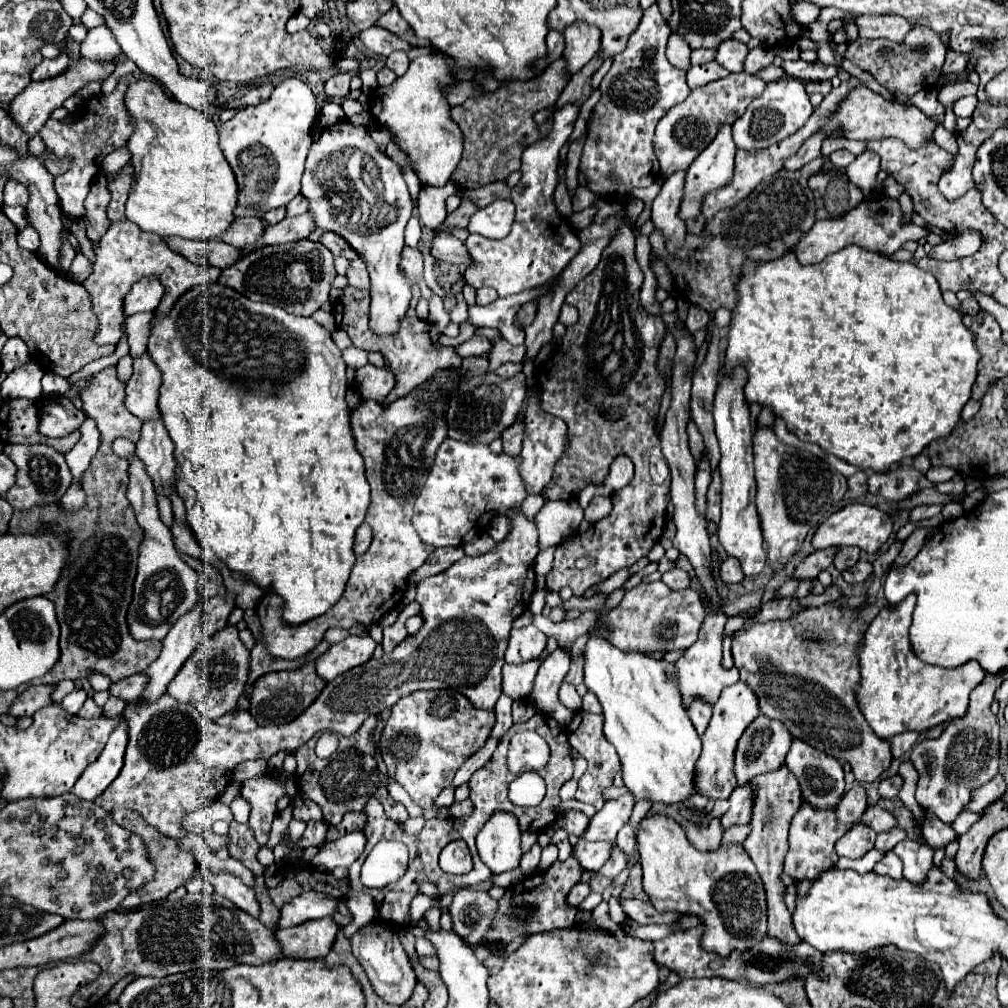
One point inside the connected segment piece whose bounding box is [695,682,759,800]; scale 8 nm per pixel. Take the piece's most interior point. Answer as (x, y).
(736, 708)

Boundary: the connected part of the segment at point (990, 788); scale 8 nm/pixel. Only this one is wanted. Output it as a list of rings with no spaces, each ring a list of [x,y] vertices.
[[[997,773],[987,784],[973,790],[971,802],[965,809],[981,813],[989,804],[1000,799],[1005,789],[1005,779],[1001,773]]]

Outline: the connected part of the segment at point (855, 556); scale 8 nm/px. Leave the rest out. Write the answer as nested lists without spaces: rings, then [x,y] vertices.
[[[839,546],[835,558],[833,558],[833,564],[839,572],[855,566],[859,560],[859,548],[845,548],[845,546]]]

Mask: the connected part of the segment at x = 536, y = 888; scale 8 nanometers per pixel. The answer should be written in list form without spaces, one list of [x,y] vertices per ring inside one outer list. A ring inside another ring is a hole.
[[[569,856],[565,862],[555,862],[547,872],[525,880],[525,884],[519,890],[507,888],[505,896],[499,900],[499,910],[493,920],[493,928],[487,936],[493,940],[501,940],[503,944],[509,944],[517,936],[529,936],[535,932],[549,932],[555,928],[573,926],[577,908],[567,906],[565,898],[569,890],[581,880],[581,874],[583,868],[573,856]]]

